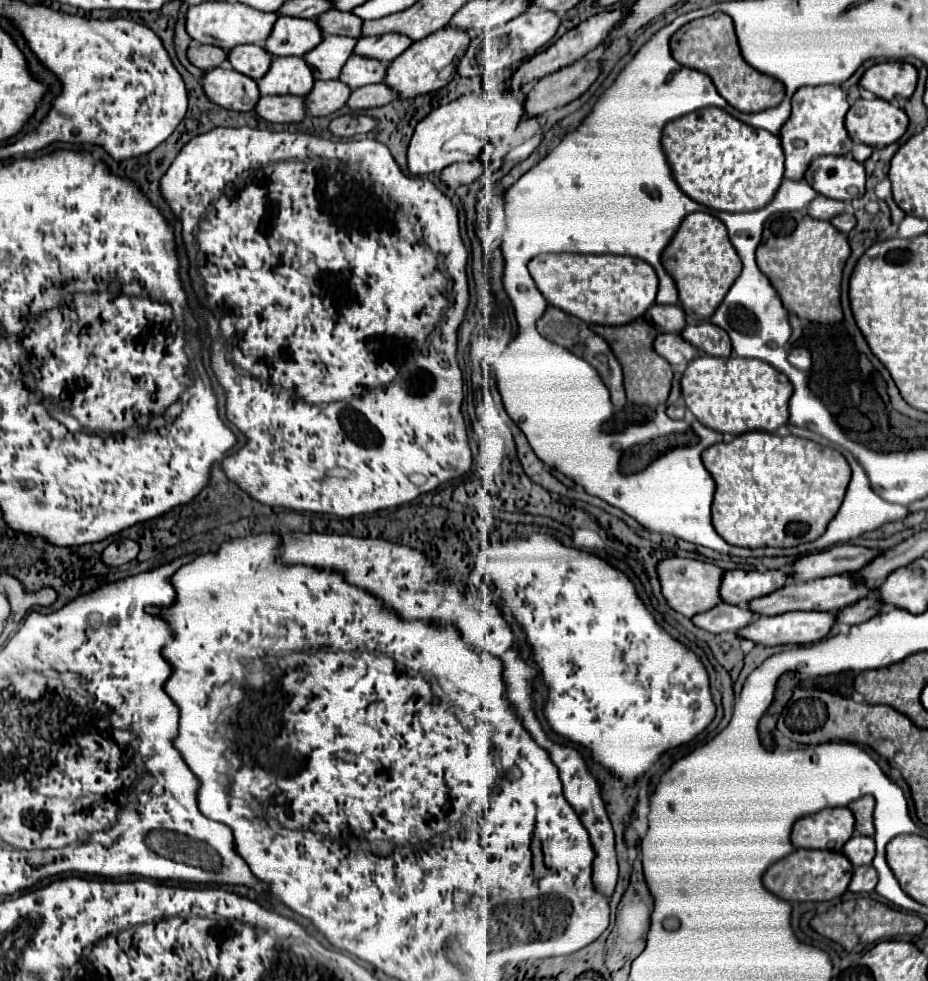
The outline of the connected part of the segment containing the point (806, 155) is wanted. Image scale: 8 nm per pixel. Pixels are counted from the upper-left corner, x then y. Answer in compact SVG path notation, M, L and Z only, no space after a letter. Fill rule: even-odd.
M814 86L800 88L792 96L792 114L780 130L782 148L786 154L786 178L802 180L810 162L818 156L846 156L850 152L850 136L844 126L844 116L850 104L846 94L838 86ZM840 112L840 114L828 114Z

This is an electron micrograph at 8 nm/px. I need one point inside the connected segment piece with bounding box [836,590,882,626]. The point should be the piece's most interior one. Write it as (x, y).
(865, 609)

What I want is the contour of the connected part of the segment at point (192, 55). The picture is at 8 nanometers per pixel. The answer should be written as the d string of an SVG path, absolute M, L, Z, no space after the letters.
M192 42L188 48L188 60L202 70L212 70L228 62L228 52L218 46L206 46L200 42Z

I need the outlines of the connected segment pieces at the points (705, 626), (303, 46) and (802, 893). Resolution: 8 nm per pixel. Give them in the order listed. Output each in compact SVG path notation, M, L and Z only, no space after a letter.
M720 602L712 610L696 614L692 622L706 632L720 634L720 632L740 632L754 620L754 616L756 614L746 606L734 606L734 604Z
M280 16L264 48L272 56L304 56L322 42L322 30L314 20Z
M794 850L772 864L764 874L764 886L788 902L822 902L842 896L852 880L852 864L844 854L828 850Z

